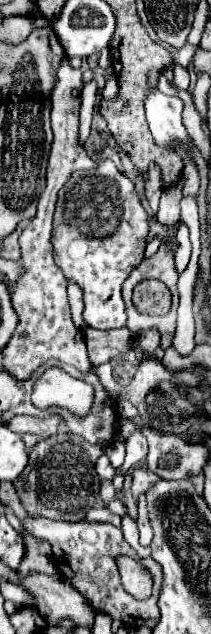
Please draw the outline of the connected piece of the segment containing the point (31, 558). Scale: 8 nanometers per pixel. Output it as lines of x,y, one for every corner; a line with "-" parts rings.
26,532
24,542
26,542
26,556
24,556
22,564
18,566
18,576
20,578
26,578
26,574
34,574
34,572
50,574
50,576
58,572
58,568
54,566
54,560
52,560
52,554
50,554
50,548
48,548
46,540
34,538

